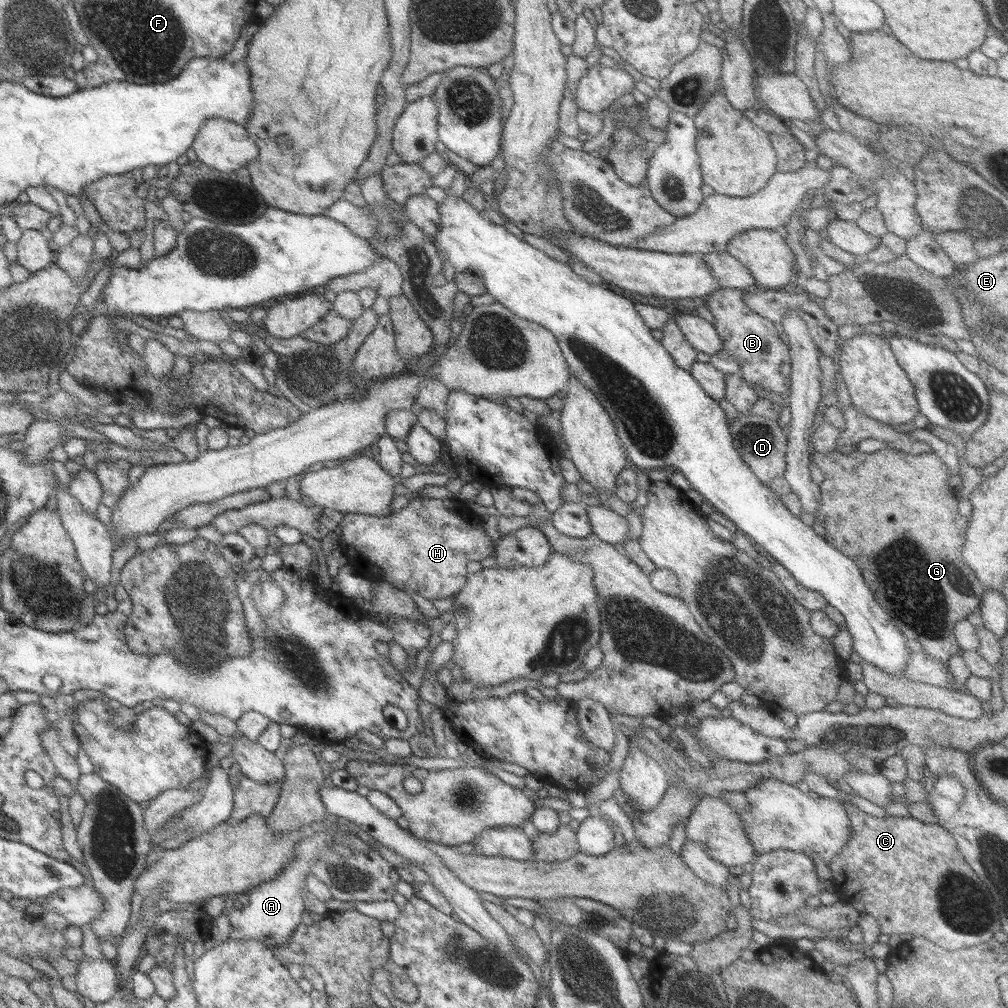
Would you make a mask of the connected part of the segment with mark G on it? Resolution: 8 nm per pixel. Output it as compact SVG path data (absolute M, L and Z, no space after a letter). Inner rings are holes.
M888 449L844 454L834 450L812 455L825 478L819 486L821 503L817 513L817 522L826 530L824 538L857 563L866 584L900 632L907 639L918 640L924 653L948 667L949 658L961 649L953 633L956 621L978 611L985 591L960 558L969 519L960 516L958 491L949 487L949 477L956 468L934 452L912 455Z

